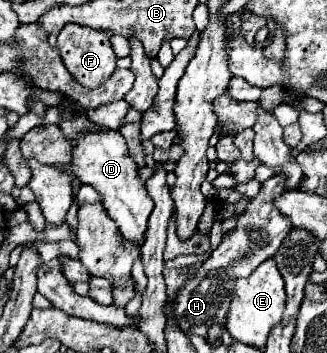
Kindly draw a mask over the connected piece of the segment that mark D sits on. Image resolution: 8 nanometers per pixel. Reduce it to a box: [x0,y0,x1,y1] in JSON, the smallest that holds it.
[59,106,153,246]

